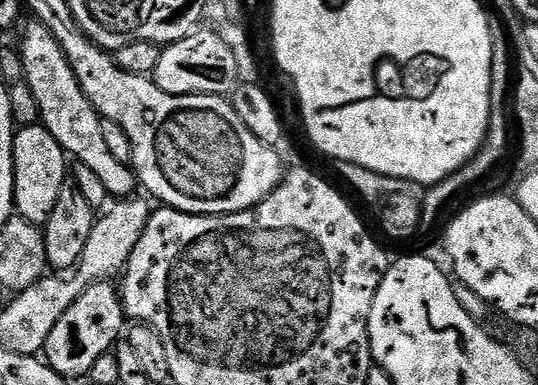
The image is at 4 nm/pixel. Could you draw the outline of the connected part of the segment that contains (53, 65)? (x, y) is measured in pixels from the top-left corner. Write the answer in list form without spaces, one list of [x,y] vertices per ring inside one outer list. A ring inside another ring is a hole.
[[[32,20],[31,26],[23,33],[21,56],[25,75],[33,95],[37,99],[41,123],[57,139],[64,153],[75,161],[85,163],[101,183],[105,183],[105,191],[115,199],[127,199],[137,189],[137,178],[128,162],[116,159],[109,151],[109,146],[101,136],[101,118],[89,103],[85,91],[81,91],[81,83],[77,83],[77,75],[73,75],[73,67],[69,67],[69,59],[65,51],[61,51],[61,43],[53,39],[49,27],[40,21]]]

